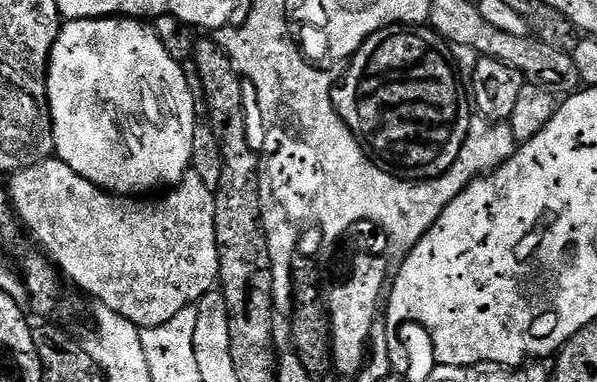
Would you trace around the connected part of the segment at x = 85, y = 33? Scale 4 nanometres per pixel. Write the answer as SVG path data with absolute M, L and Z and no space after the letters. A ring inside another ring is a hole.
M96 17L82 21L65 21L49 56L47 93L49 95L49 120L53 126L53 138L55 139L56 160L67 163L71 171L95 183L106 193L116 193L122 197L149 195L152 194L149 193L152 189L162 188L161 190L164 190L166 187L179 184L185 178L185 174L190 172L193 164L193 144L195 143L195 131L199 124L199 118L197 118L199 101L193 95L193 88L190 87L189 80L185 78L182 62L171 59L171 55L167 55L167 47L159 43L156 32L150 26L148 29L145 25L148 24L127 17Z

